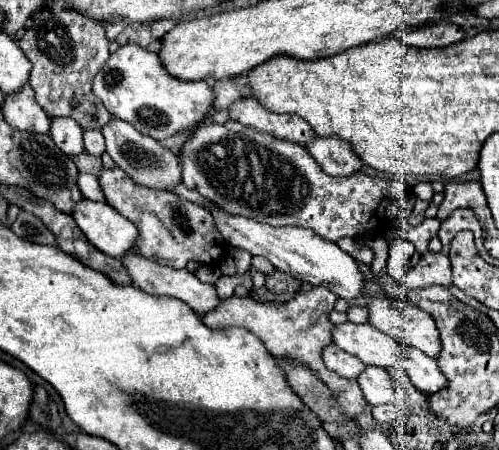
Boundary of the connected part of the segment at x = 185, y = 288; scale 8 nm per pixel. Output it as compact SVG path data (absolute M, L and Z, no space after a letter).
M128 254L126 258L122 258L122 264L126 266L126 270L130 270L130 276L134 278L134 284L140 290L144 290L148 294L154 294L154 296L172 296L172 298L178 298L178 300L186 302L200 316L204 316L206 312L214 310L220 304L220 298L216 294L216 286L200 282L188 270L176 270L176 268L170 268L170 266L162 266L158 262L150 262L148 258L142 258L140 254Z

